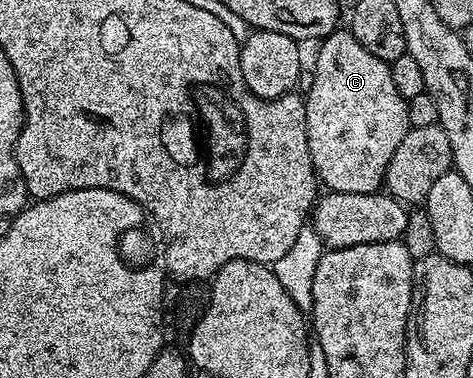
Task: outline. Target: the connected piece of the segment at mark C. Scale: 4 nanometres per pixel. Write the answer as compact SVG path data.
M337 28L319 43L312 87L304 98L306 136L316 177L333 194L375 194L384 185L390 156L408 131L408 103L394 88L390 65L366 52L351 29Z

